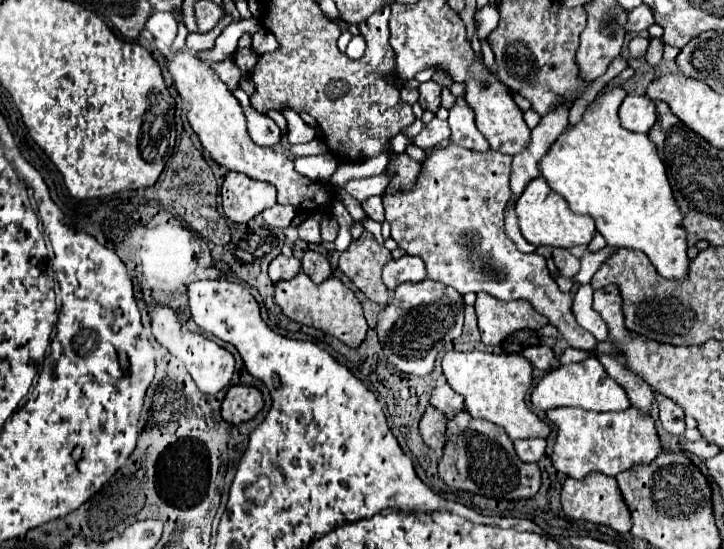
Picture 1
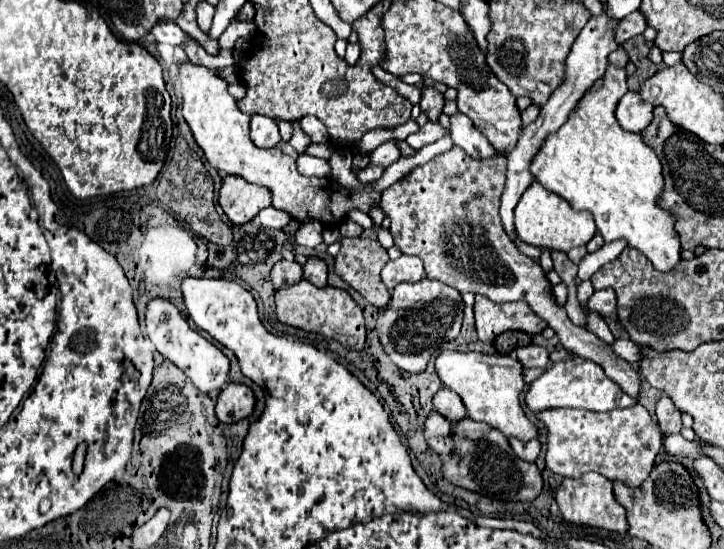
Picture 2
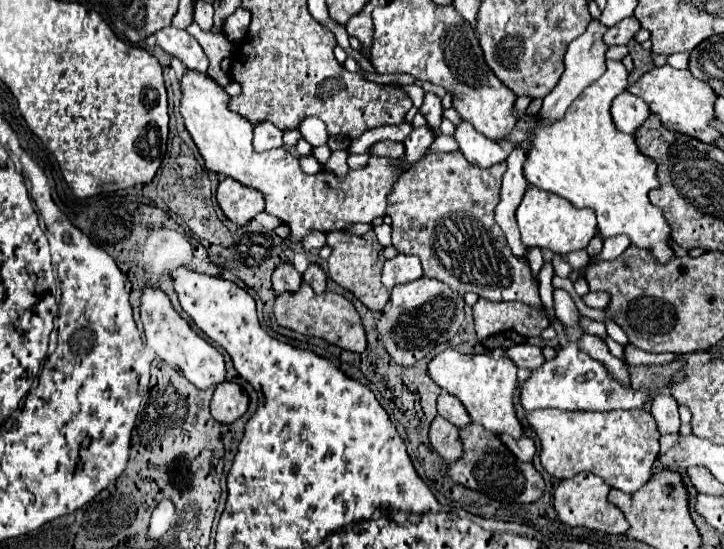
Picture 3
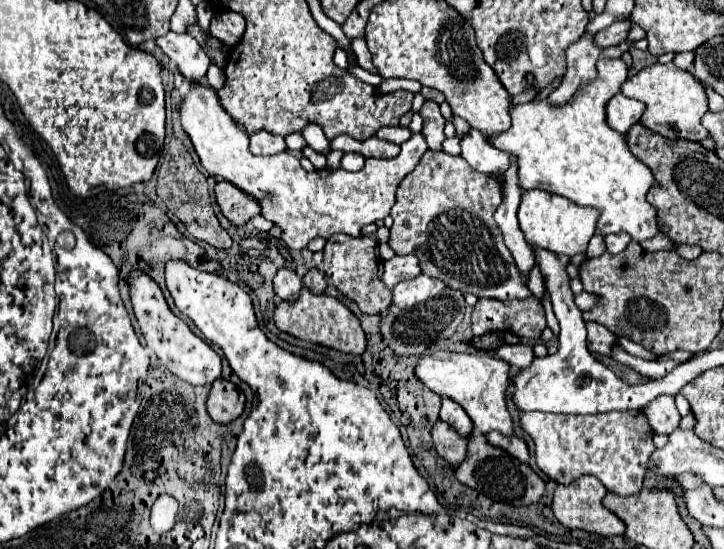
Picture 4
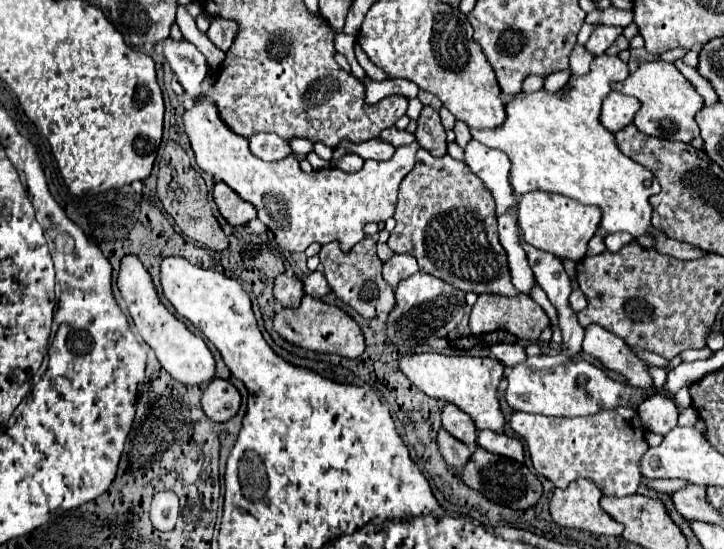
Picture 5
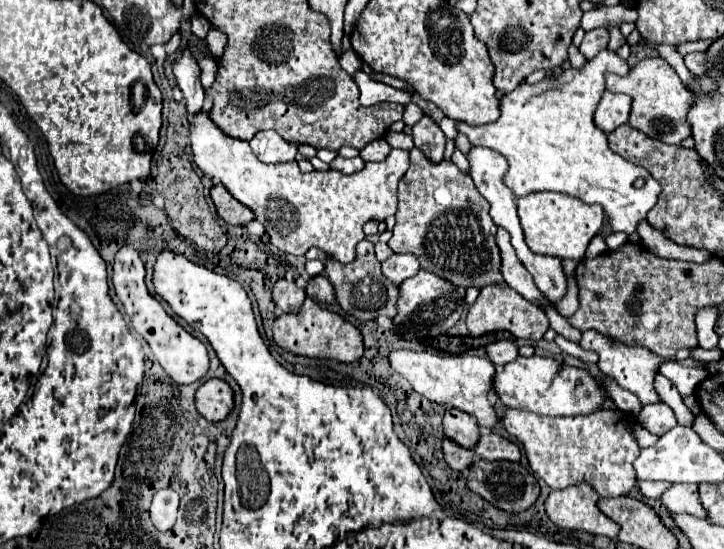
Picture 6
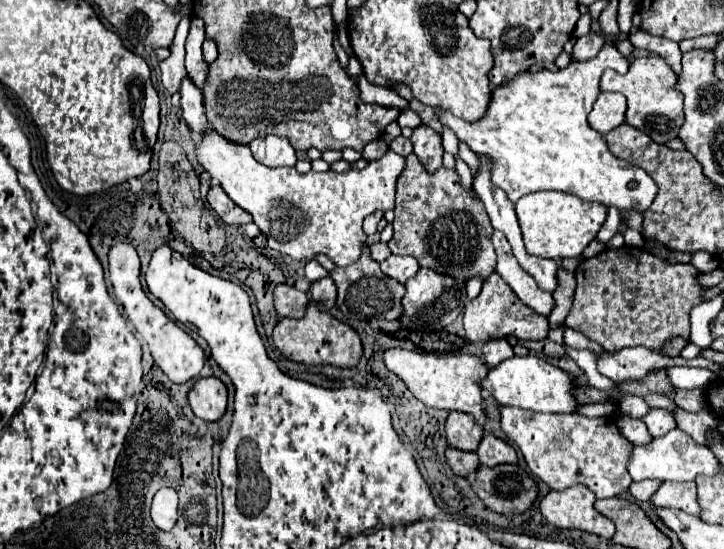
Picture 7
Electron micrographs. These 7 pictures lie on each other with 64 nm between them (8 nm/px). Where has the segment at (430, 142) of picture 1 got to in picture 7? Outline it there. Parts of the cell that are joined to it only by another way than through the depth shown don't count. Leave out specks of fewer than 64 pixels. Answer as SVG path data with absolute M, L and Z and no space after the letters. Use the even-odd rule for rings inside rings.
M208 132L208 136L196 144L196 154L210 178L216 178L230 200L254 218L254 224L266 234L266 246L270 250L304 262L324 254L336 266L358 262L366 242L362 222L376 210L386 212L394 208L396 176L400 176L400 168L404 168L404 158L394 150L388 150L380 160L368 162L364 170L310 170L300 174L296 168L286 166L268 168L254 160L250 146L224 140L218 132Z

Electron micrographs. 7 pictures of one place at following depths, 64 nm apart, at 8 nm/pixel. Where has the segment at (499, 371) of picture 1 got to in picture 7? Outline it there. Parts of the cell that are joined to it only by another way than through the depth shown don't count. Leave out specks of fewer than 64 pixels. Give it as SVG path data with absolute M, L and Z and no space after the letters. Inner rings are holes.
M392 348L384 352L384 366L394 372L408 390L424 402L428 408L438 410L458 410L472 414L476 420L484 418L482 396L480 396L480 380L486 376L486 366L480 357L465 353L426 352Z

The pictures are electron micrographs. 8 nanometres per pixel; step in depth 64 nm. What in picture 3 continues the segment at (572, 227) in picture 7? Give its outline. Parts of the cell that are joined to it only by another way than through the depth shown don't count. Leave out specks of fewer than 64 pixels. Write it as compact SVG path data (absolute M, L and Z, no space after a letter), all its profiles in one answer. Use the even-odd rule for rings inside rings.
M528 188L522 204L516 210L518 226L522 232L522 242L526 246L536 246L542 250L550 250L554 254L570 254L574 250L586 248L590 238L596 234L596 216L592 210L576 208L562 196L554 196L552 192L544 192L540 188Z

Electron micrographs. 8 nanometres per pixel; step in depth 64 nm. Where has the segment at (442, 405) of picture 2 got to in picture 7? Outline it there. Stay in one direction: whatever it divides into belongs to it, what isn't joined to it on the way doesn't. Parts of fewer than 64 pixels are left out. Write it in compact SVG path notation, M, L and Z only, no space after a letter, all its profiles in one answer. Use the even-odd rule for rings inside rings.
M450 412L446 420L446 438L452 448L476 452L482 436L484 428L472 416L464 416L464 412Z

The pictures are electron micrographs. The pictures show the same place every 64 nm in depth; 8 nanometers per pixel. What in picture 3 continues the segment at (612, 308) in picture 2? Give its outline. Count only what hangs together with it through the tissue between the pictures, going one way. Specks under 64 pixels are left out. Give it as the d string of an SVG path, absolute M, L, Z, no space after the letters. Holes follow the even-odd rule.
M588 292L588 294L582 296L582 300L588 308L602 308L604 310L608 306L610 296L606 292Z

